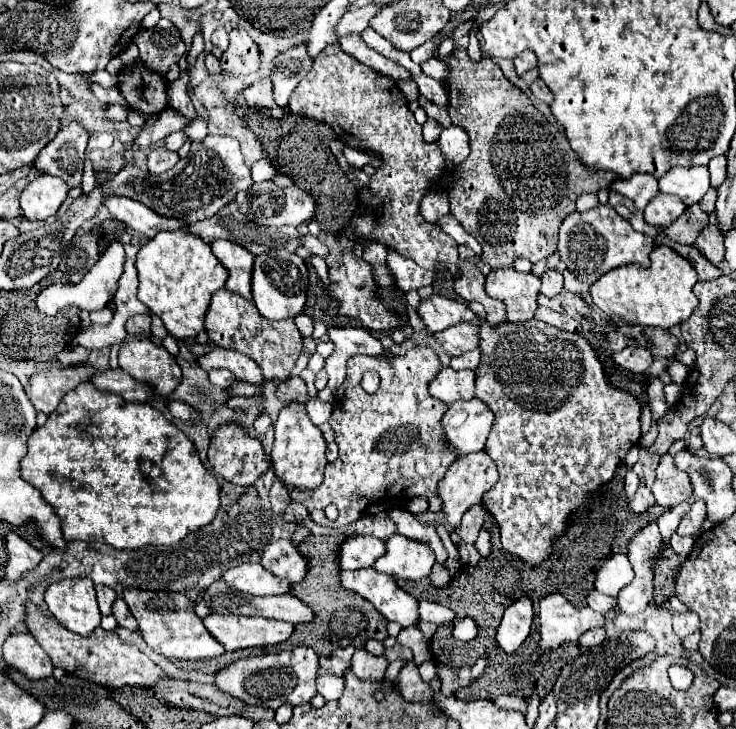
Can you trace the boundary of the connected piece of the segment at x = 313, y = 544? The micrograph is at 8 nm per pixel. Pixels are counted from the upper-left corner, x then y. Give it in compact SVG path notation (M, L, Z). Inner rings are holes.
M311 535L307 541L303 541L297 549L307 557L309 569L301 583L291 587L291 595L297 595L299 601L311 605L315 617L313 623L295 625L295 633L281 645L279 649L293 649L293 647L311 647L315 653L333 653L347 645L363 645L367 639L383 641L387 637L387 621L383 615L377 613L375 607L371 607L369 601L363 597L345 591L339 583L339 567L335 551L339 543L345 539L345 535Z

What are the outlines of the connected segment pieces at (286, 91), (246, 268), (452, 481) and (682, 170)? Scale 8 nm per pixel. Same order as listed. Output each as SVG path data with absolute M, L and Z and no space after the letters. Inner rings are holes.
M307 43L291 47L275 57L275 71L271 73L273 97L279 107L287 105L291 91L299 85L299 81L311 71L313 59L307 53Z
M223 239L213 241L211 249L213 249L213 255L229 271L225 289L235 291L243 299L251 301L251 265L253 265L255 257L241 245L237 245L233 241L223 241Z
M477 451L477 453L469 453L465 457L459 457L449 471L445 473L445 477L439 481L437 485L437 495L443 501L441 511L445 513L445 525L447 527L455 527L459 525L463 513L467 509L471 509L473 505L481 503L481 497L485 491L489 491L493 485L497 483L497 467L493 463L493 459L485 453L485 451Z
M675 167L659 179L659 191L681 197L681 201L691 207L699 203L709 189L707 167Z

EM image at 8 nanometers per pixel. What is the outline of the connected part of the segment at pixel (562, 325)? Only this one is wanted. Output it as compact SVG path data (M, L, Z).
M543 305L537 307L535 319L543 321L543 323L549 323L549 325L553 325L553 327L557 327L557 329L563 329L563 331L571 331L571 333L577 331L577 333L579 333L579 323L577 323L577 321L573 321L571 317L561 315L561 313L557 313L557 311L551 311L551 309L543 307Z

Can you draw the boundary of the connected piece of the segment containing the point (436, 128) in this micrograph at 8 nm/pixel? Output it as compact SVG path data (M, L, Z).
M427 119L423 123L423 137L425 141L437 141L441 135L441 123L435 119Z

